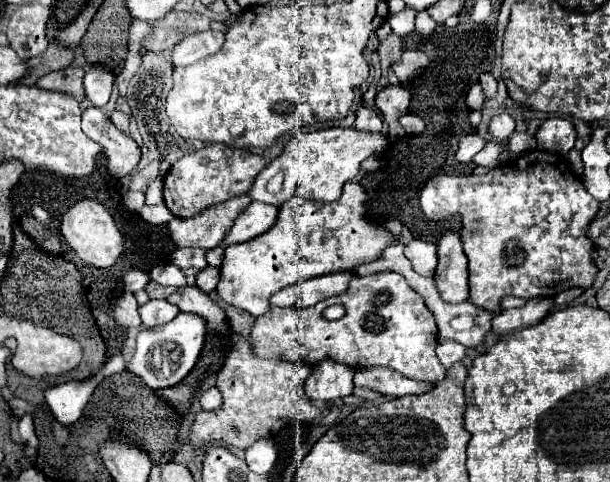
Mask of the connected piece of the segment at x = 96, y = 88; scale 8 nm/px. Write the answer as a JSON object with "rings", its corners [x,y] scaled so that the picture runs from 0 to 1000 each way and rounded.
{"rings":[[[152,135],[139,151],[139,164],[136,164],[139,197],[156,222],[175,218],[175,210],[182,201],[182,189],[185,189],[185,164],[189,164],[189,156],[166,135]]]}

